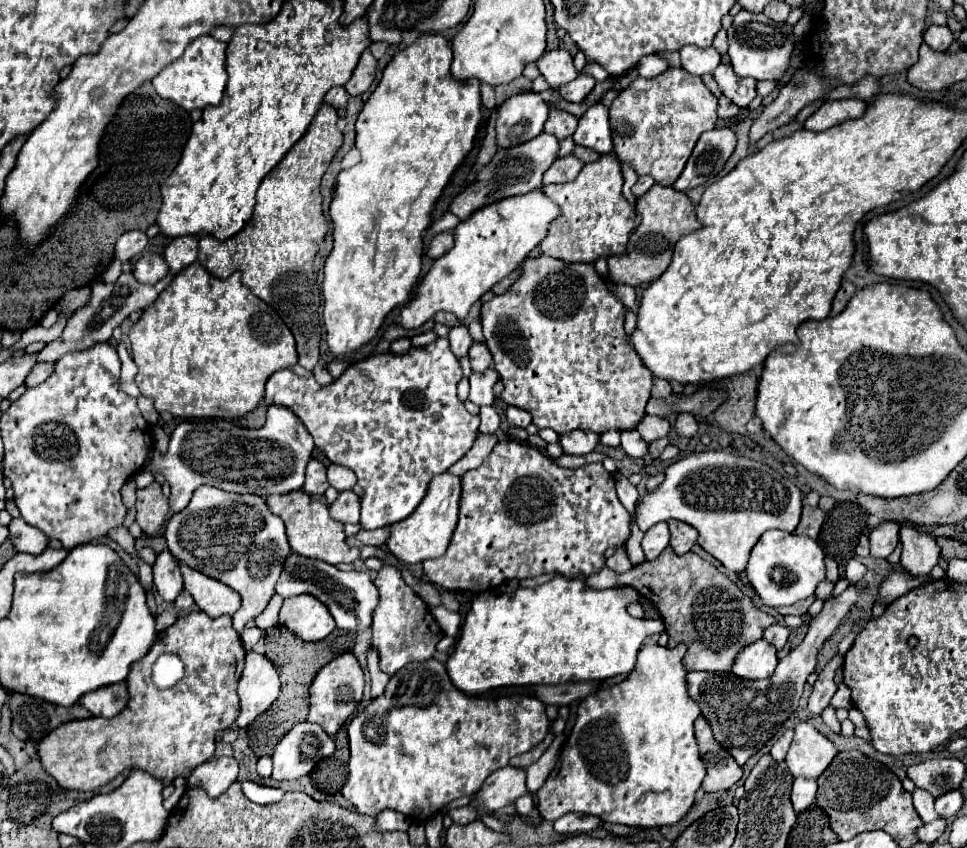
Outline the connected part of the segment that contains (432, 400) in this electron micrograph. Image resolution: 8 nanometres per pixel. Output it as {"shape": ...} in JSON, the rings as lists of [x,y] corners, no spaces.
{"shape":[[[436,338],[432,344],[416,348],[412,346],[404,354],[376,354],[348,366],[340,378],[320,386],[312,376],[298,376],[292,368],[278,370],[266,382],[264,402],[290,408],[306,426],[318,450],[340,466],[350,468],[358,476],[358,484],[364,488],[362,518],[364,530],[390,526],[408,518],[422,502],[430,480],[436,474],[446,472],[458,462],[474,444],[478,436],[480,416],[470,414],[464,402],[456,396],[456,384],[462,378],[462,368],[450,350],[448,338]]]}

